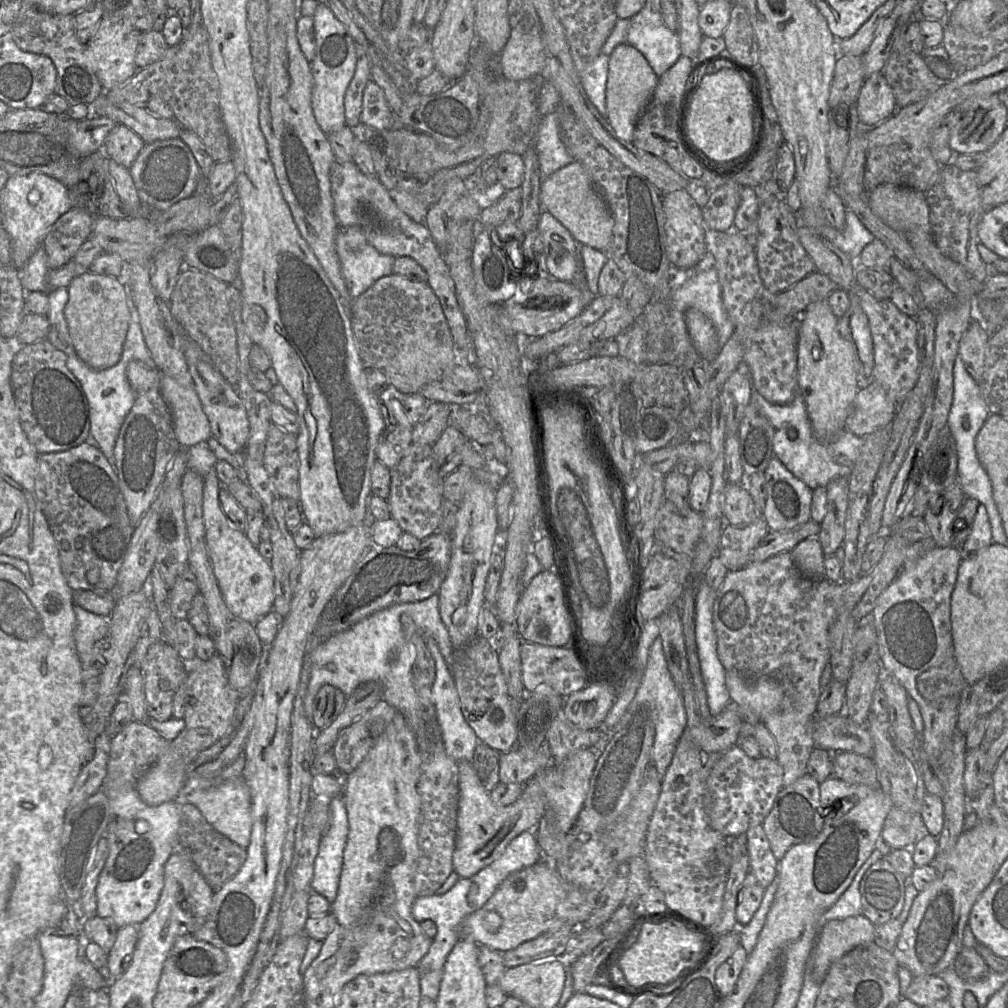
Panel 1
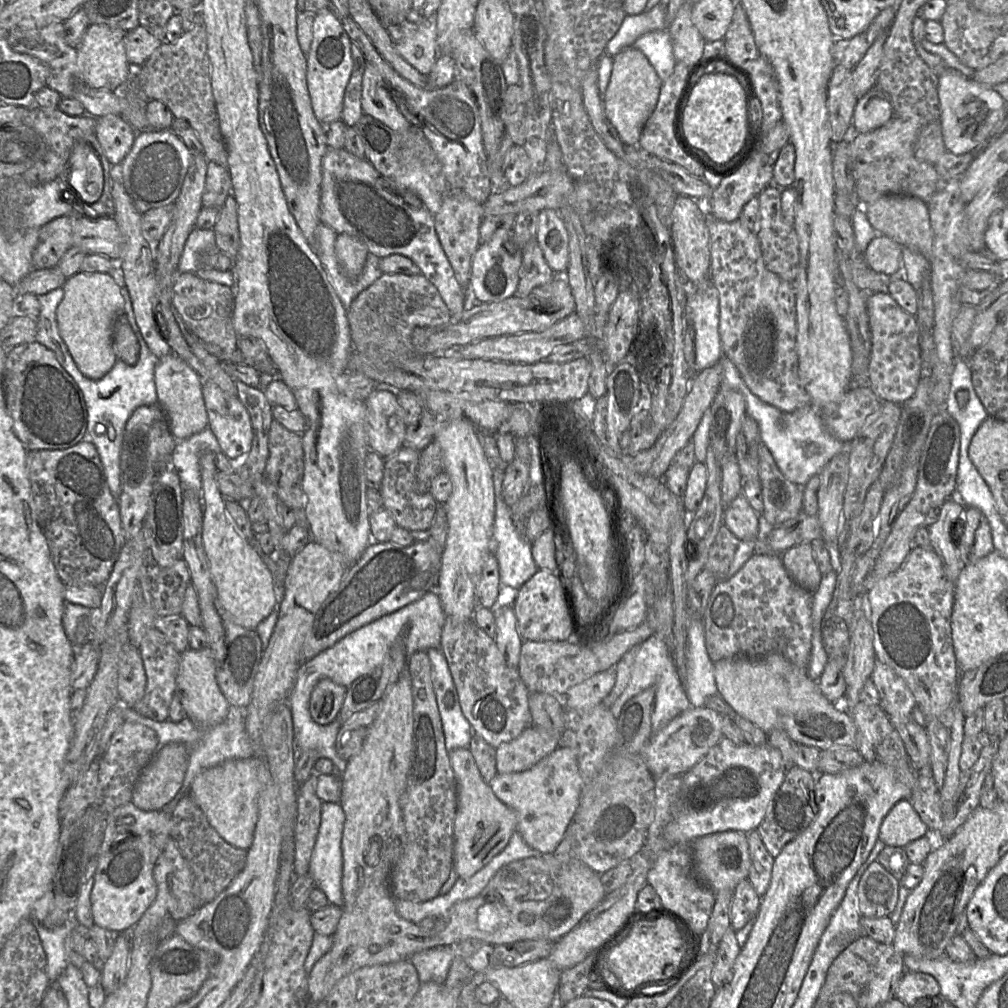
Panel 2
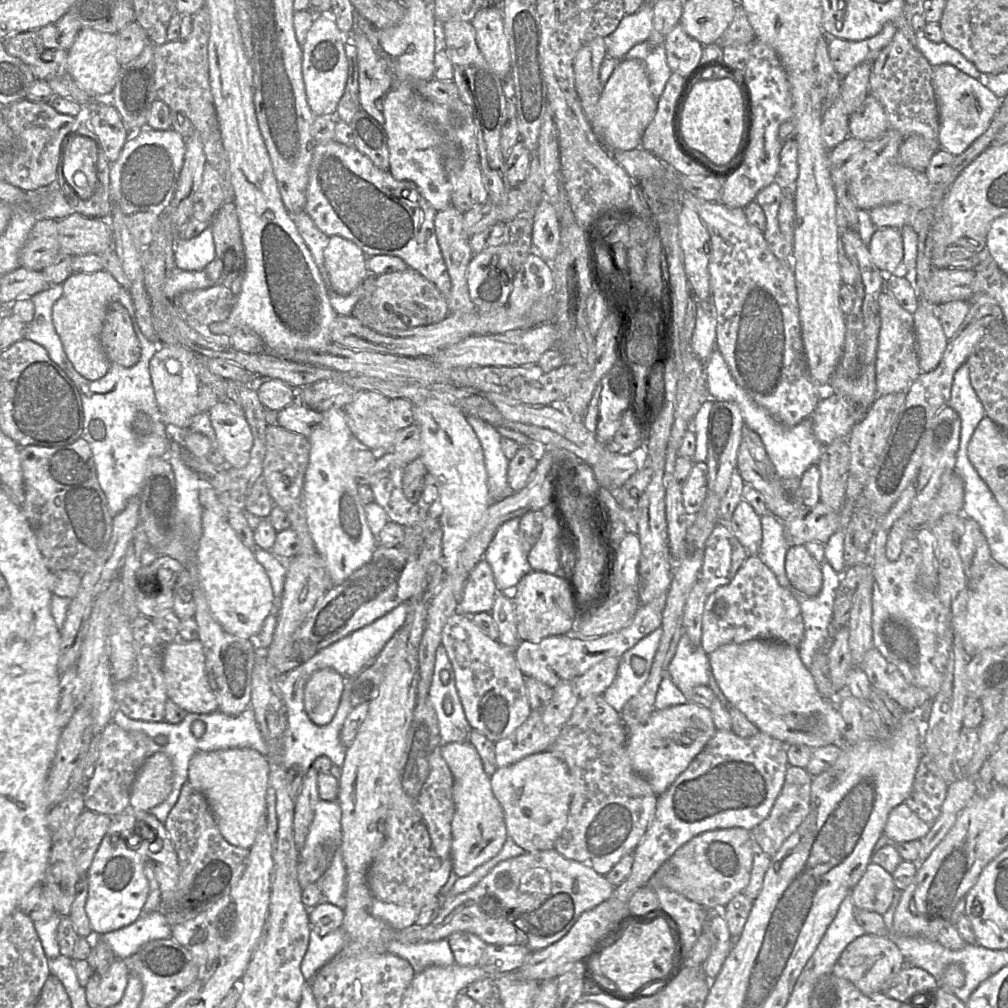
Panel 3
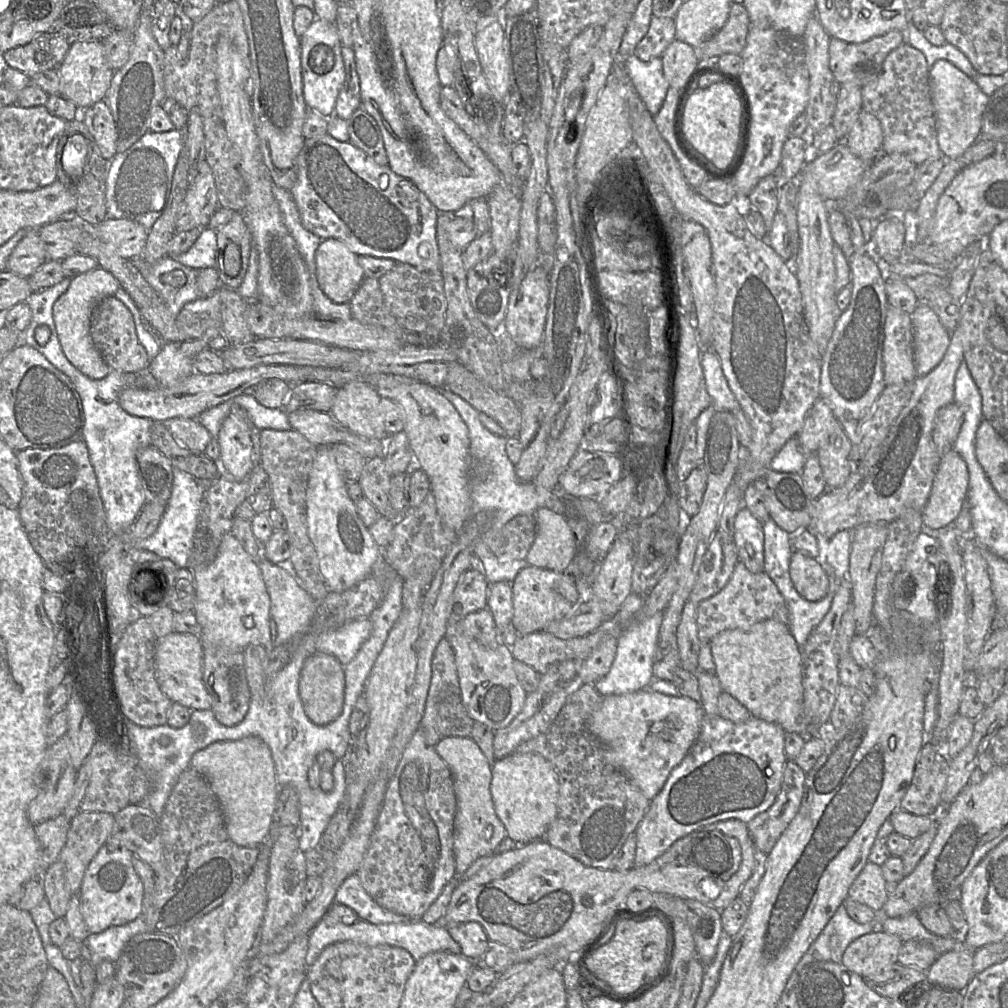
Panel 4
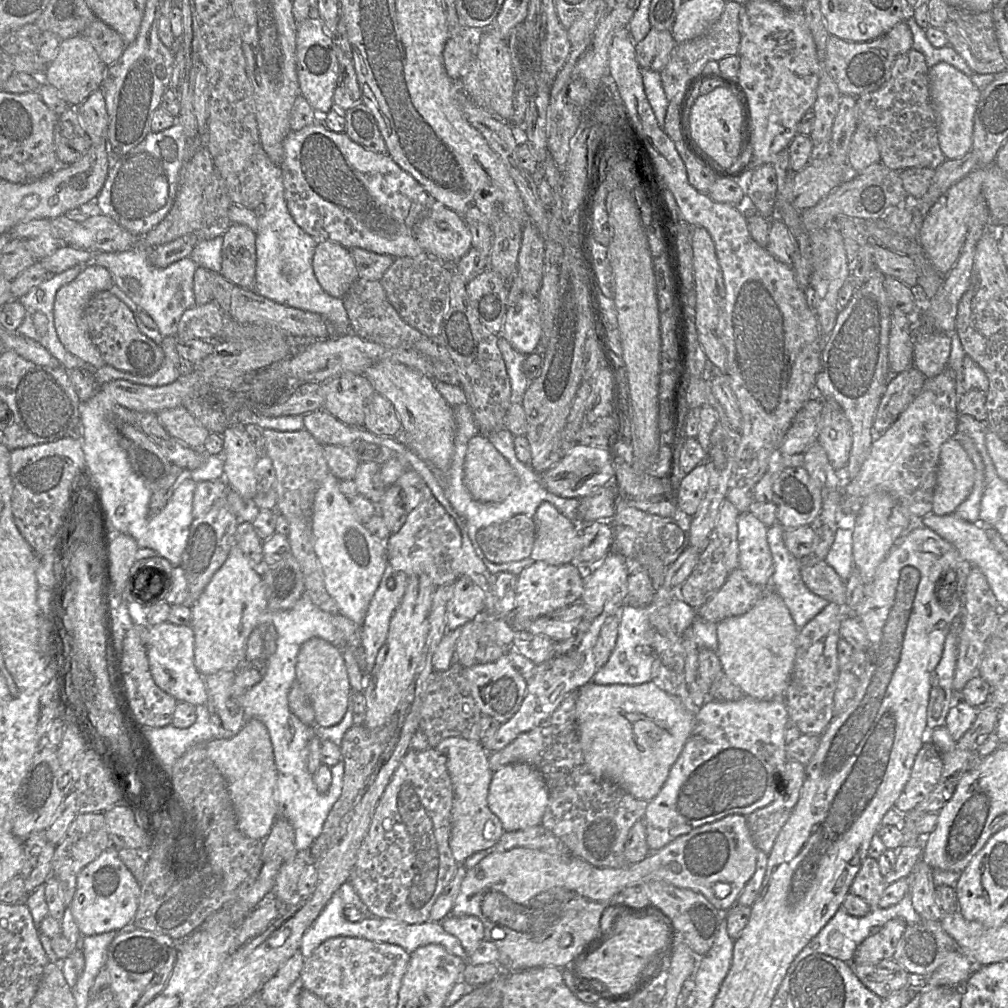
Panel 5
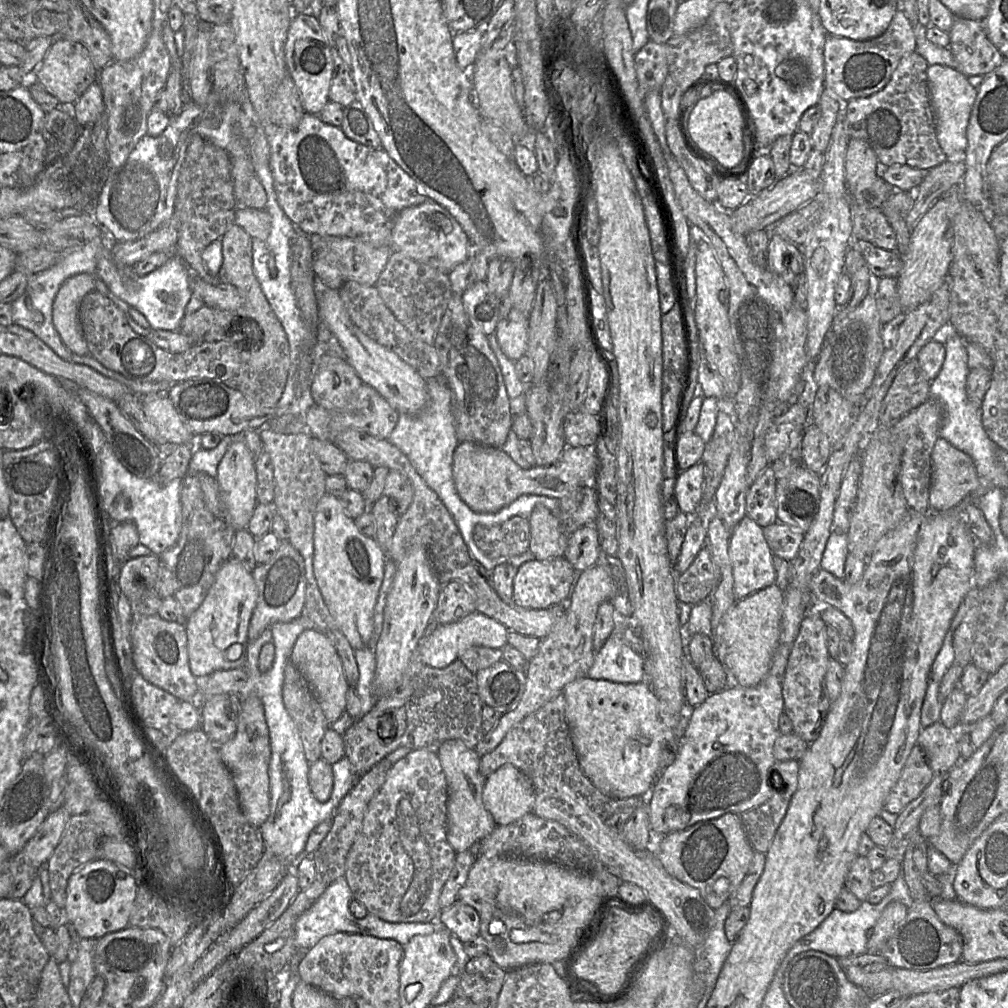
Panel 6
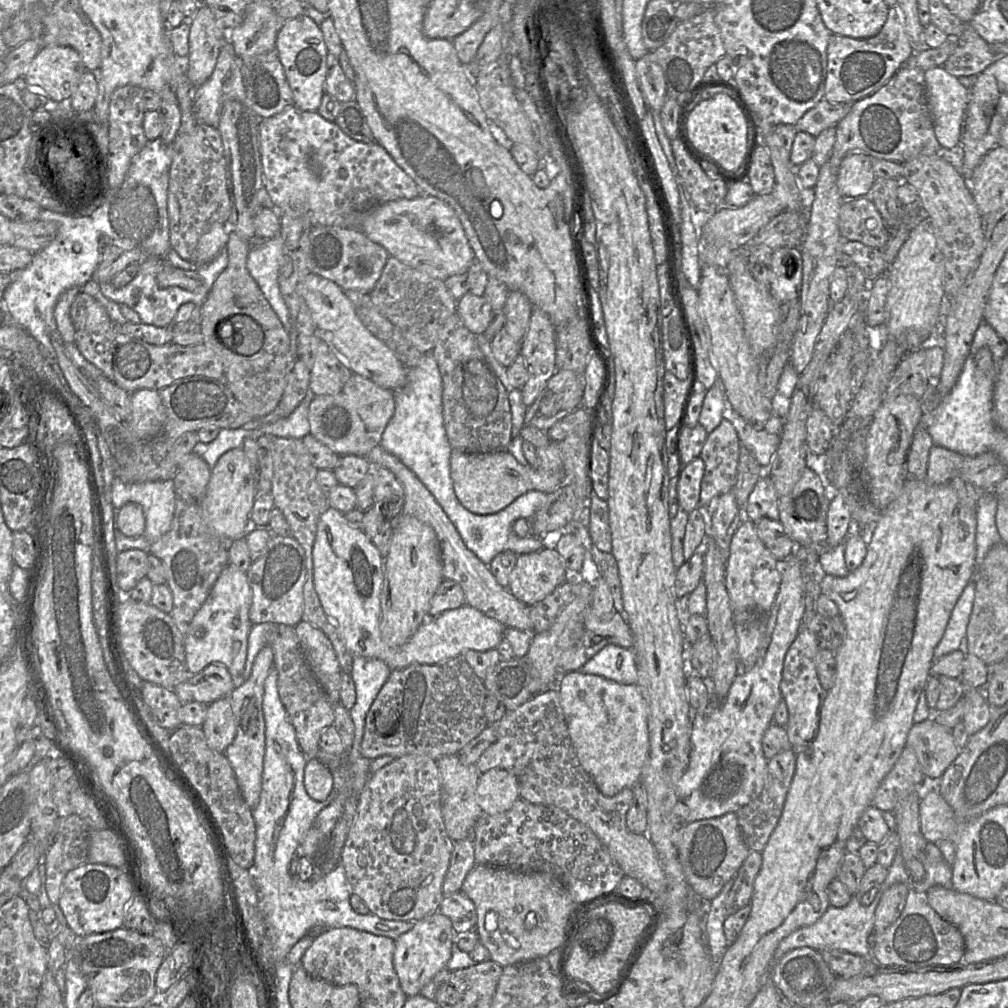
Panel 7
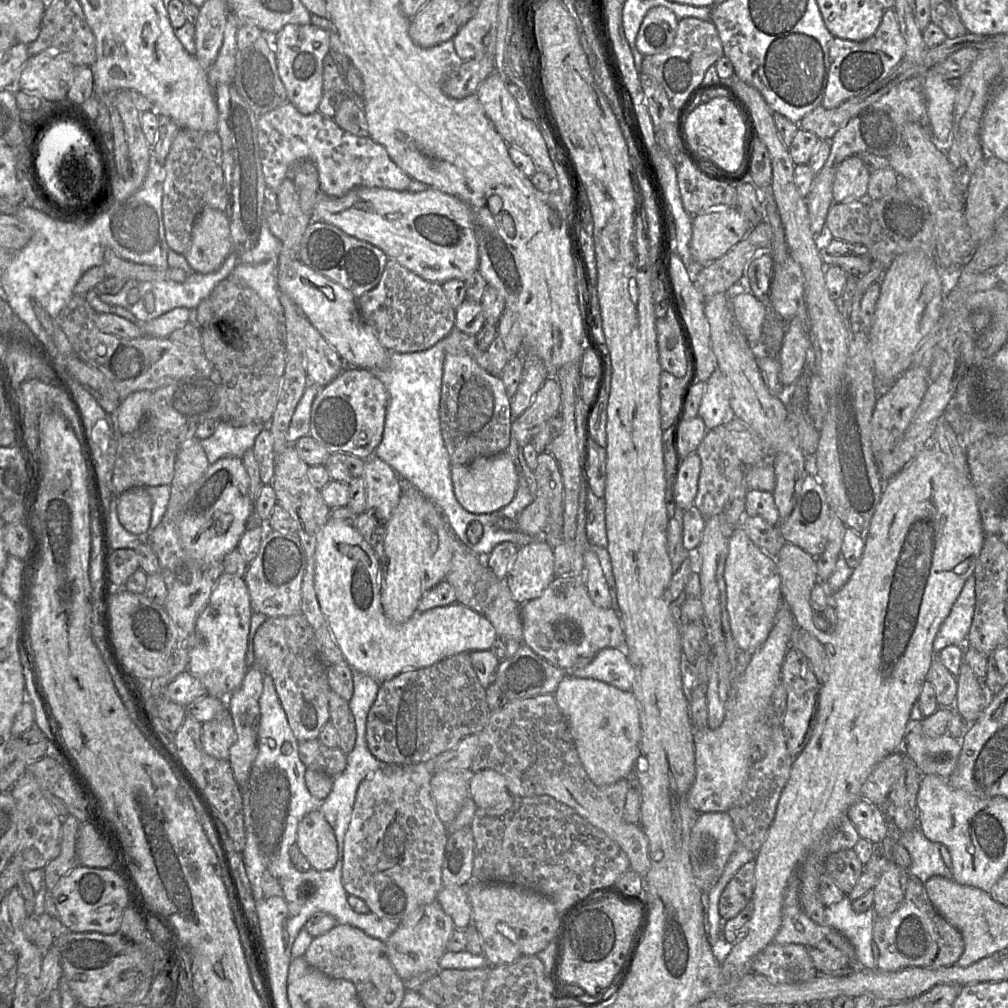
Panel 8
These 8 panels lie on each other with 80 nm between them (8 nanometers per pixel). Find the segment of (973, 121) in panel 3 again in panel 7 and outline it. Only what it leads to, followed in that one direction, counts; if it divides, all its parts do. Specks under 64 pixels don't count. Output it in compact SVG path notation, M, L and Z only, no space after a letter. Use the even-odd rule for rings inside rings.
M943 67L925 71L925 84L937 141L948 150L960 146L970 90Z

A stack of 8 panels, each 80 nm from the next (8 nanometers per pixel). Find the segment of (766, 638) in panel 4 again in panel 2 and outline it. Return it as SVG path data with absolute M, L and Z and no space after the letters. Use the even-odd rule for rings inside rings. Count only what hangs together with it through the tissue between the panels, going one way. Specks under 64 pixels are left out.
M773 653L760 659L722 659L714 662L714 676L719 693L734 711L766 734L775 729L783 730L795 743L820 750L833 746L856 748L857 728L848 711L840 704L830 702L820 691L818 682L809 677L807 670L793 664L783 655Z

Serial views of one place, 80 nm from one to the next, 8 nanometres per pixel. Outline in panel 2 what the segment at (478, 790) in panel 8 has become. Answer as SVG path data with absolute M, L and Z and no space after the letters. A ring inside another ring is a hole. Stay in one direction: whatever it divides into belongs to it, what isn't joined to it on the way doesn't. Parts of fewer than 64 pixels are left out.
M557 747L527 770L496 773L489 785L497 799L515 812L517 832L527 845L540 853L552 853L578 808L583 782L575 751Z

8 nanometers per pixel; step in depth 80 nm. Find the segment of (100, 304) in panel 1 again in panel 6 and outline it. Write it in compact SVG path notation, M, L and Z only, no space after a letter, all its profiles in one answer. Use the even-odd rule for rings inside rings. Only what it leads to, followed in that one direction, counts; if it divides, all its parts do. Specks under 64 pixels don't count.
M81 273L68 278L60 286L53 302L53 323L61 340L71 353L80 356L90 354L79 320L79 304L87 293L95 290L96 279L95 274L89 273Z

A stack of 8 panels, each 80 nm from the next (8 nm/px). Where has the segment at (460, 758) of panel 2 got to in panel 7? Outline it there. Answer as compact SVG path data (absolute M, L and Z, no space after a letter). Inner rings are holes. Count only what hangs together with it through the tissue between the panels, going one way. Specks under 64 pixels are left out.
M457 754L441 757L438 761L441 783L441 808L448 836L452 841L469 837L476 822L484 814L477 803L477 785L480 773L476 764L464 765Z

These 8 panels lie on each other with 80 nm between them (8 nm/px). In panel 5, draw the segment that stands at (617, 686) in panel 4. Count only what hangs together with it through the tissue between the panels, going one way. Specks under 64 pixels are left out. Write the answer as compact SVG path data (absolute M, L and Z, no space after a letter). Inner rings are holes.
M675 597L668 605L650 603L641 608L623 605L618 619L619 628L615 647L607 662L596 670L592 682L598 685L640 685L654 681L661 690L676 693L678 683L652 679L651 668L655 659L659 658L663 665L684 672L680 641L682 634L690 630L696 619L696 609ZM637 645L641 648L637 648Z

